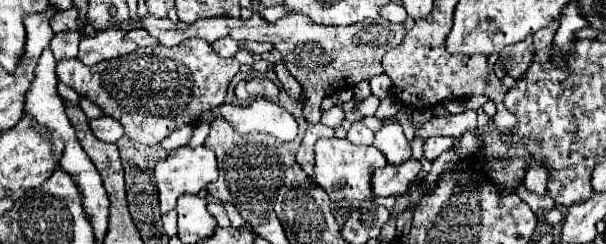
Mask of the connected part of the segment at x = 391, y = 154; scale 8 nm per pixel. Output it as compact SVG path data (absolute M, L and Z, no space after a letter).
M385 125L375 135L373 147L377 147L389 161L389 165L399 167L411 157L411 145L401 129L401 125Z

